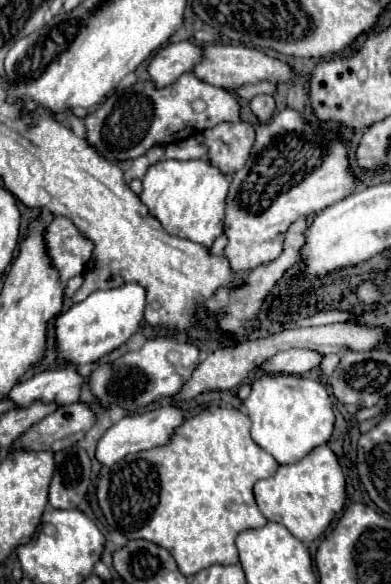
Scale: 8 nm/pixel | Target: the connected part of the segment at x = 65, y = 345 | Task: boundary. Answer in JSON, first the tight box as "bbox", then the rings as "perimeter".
{"bbox":[56,282,146,364],"perimeter":[[[126,282],[118,288],[90,294],[86,300],[60,314],[56,320],[56,342],[60,358],[72,364],[86,364],[96,362],[104,354],[120,348],[140,328],[140,322],[144,320],[144,306],[146,290],[136,282]]]}

